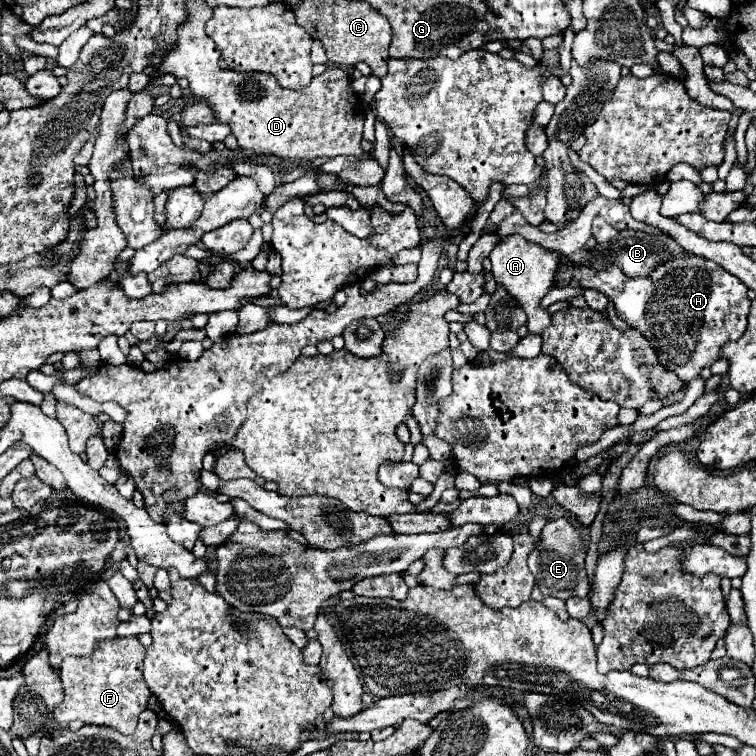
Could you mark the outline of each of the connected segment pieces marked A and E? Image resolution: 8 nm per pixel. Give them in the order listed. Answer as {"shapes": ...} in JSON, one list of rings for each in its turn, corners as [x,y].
{"shapes":[[[[508,235],[500,239],[500,243],[494,247],[490,253],[492,261],[492,275],[496,283],[508,289],[510,295],[514,295],[528,315],[528,331],[532,333],[542,333],[544,327],[550,325],[550,313],[540,305],[540,299],[554,287],[554,273],[558,269],[558,259],[560,253],[552,249],[544,249],[538,243],[530,243],[520,235]]],[[[562,517],[550,521],[544,531],[540,533],[540,545],[530,553],[528,565],[532,575],[536,577],[536,585],[540,587],[544,597],[558,597],[562,601],[570,597],[586,597],[590,591],[590,581],[584,569],[586,559],[586,547],[582,541],[582,535],[574,529],[574,525]]]]}

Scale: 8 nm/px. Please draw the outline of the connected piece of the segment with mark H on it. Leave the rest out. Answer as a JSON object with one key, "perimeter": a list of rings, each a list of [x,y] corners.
{"perimeter":[[[678,255],[662,265],[658,265],[650,275],[646,277],[626,277],[616,265],[596,271],[590,267],[574,269],[576,281],[584,289],[596,289],[604,293],[616,307],[618,315],[630,325],[640,329],[648,341],[652,341],[652,347],[658,353],[658,361],[666,367],[678,373],[678,377],[688,383],[696,375],[700,375],[702,367],[710,367],[714,361],[720,359],[720,349],[728,341],[738,341],[740,335],[746,331],[746,319],[750,311],[750,299],[748,299],[748,287],[734,275],[730,275],[726,269],[720,269],[714,261],[700,257],[700,255]]]}

